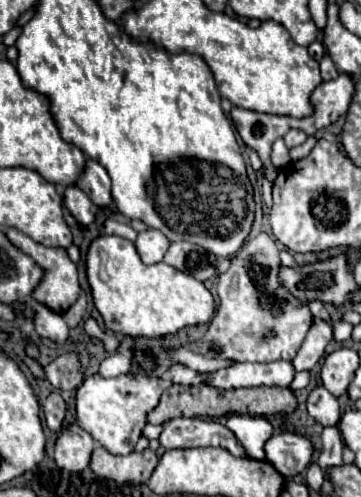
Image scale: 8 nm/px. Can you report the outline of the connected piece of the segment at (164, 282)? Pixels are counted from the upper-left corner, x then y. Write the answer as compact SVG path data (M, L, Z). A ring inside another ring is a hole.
M97 236L87 250L87 280L93 294L93 304L103 316L109 330L129 334L163 338L189 324L207 322L215 308L213 296L203 282L193 276L157 262L145 266L131 240L119 236Z

